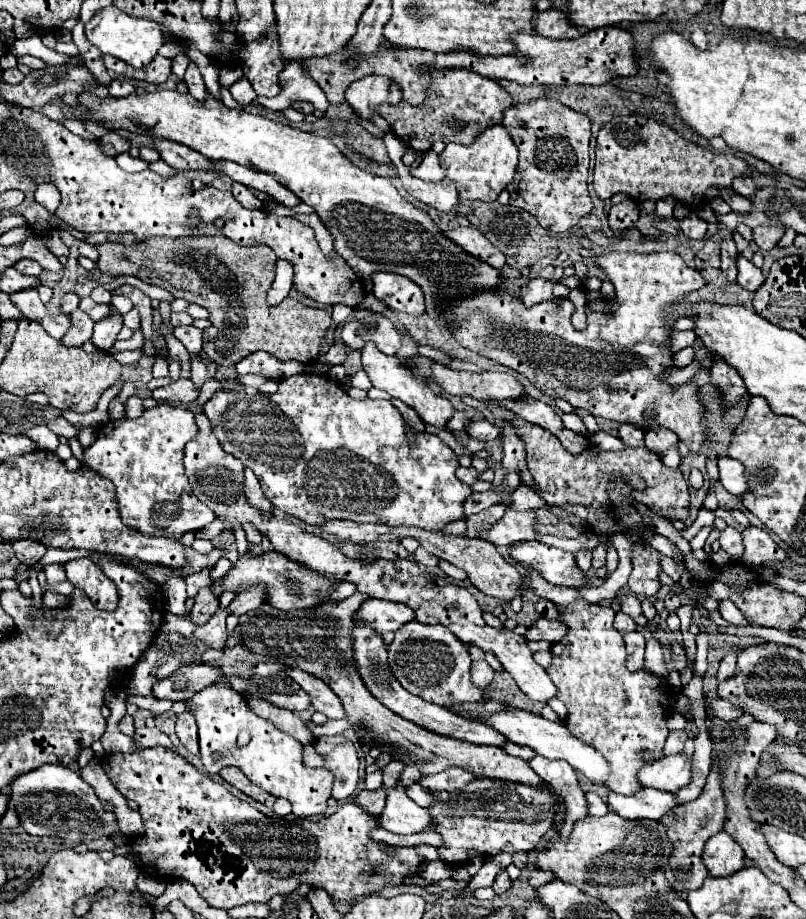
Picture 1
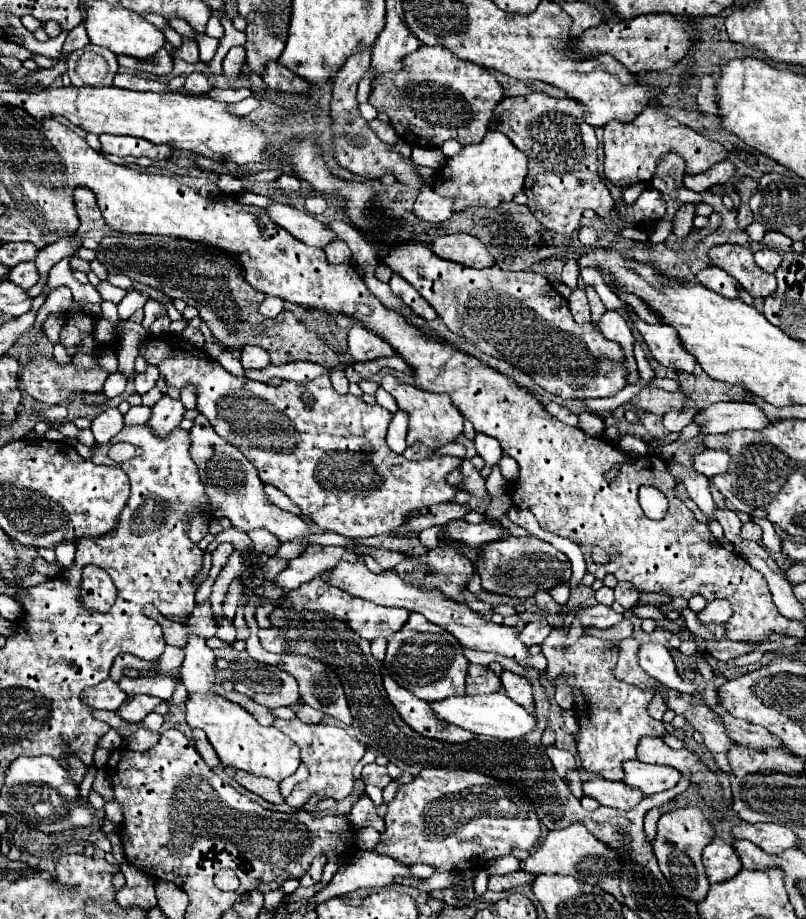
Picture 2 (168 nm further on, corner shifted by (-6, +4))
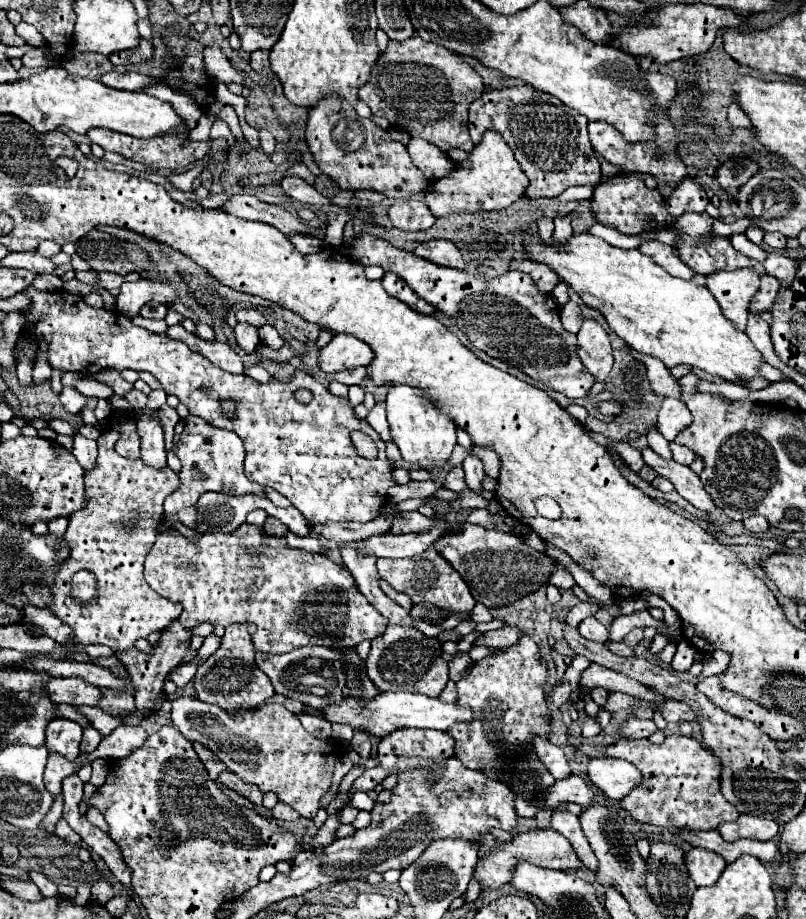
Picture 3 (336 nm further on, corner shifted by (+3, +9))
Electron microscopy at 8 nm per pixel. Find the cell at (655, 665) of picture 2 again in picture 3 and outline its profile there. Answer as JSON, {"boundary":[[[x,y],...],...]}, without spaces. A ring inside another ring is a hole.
{"boundary":[[[608,640],[608,642],[604,642],[604,646],[612,654],[616,654],[616,656],[634,656],[634,650],[630,646],[626,646],[624,642],[612,642],[612,640]]]}

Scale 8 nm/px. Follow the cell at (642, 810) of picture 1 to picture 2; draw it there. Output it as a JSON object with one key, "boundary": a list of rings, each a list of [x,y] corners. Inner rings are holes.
{"boundary":[[[593,777],[593,779],[585,781],[583,793],[591,795],[593,799],[597,799],[605,807],[613,807],[619,811],[631,811],[645,799],[645,795],[637,787],[605,781],[601,777]]]}

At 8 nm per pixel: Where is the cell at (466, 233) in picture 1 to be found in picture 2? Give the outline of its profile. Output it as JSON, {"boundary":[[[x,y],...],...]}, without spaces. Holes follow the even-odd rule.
{"boundary":[[[453,233],[437,237],[433,241],[433,253],[441,259],[475,269],[493,267],[497,263],[495,257],[489,253],[489,249],[469,233]]]}

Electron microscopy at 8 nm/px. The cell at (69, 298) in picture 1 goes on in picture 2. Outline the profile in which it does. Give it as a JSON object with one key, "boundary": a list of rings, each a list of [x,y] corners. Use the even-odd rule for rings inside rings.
{"boundary":[[[57,313],[57,315],[49,315],[49,317],[47,317],[47,321],[43,323],[43,329],[45,329],[45,333],[49,335],[51,343],[57,343],[59,333],[61,333],[61,329],[63,329],[65,321],[67,321],[67,319],[65,319],[65,315],[63,315],[63,313]]]}

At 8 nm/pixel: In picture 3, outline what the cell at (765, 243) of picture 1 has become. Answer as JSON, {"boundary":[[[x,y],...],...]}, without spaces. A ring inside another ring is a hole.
{"boundary":[[[766,232],[764,234],[764,242],[766,242],[766,246],[776,248],[776,250],[784,250],[786,248],[786,236],[780,234],[780,232]]]}

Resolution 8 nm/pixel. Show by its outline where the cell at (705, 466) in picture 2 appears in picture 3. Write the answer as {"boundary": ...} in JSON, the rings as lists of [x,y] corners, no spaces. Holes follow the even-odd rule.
{"boundary":[[[670,442],[670,452],[672,452],[672,458],[674,458],[678,464],[684,464],[684,466],[692,464],[694,458],[696,458],[690,448],[680,446],[680,444],[676,444],[676,442]]]}

